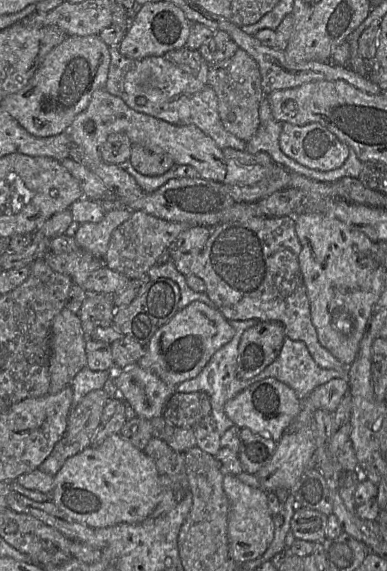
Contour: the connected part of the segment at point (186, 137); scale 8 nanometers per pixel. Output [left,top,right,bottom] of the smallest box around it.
[67,89,267,185]

